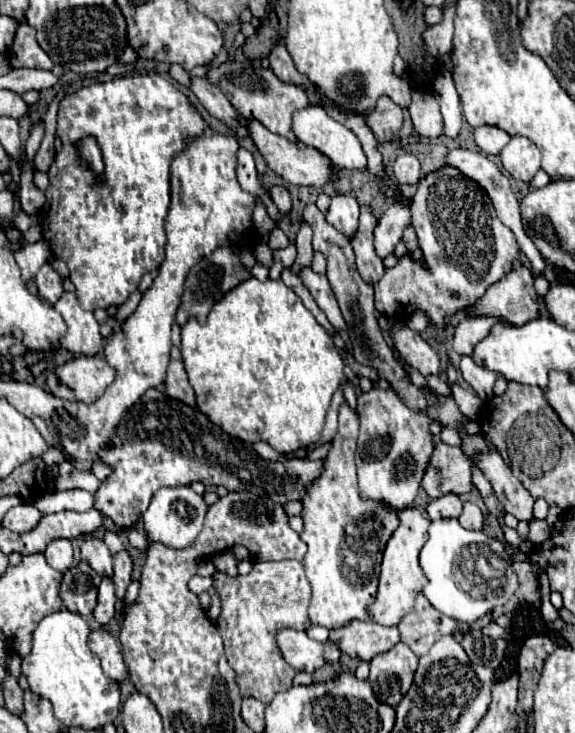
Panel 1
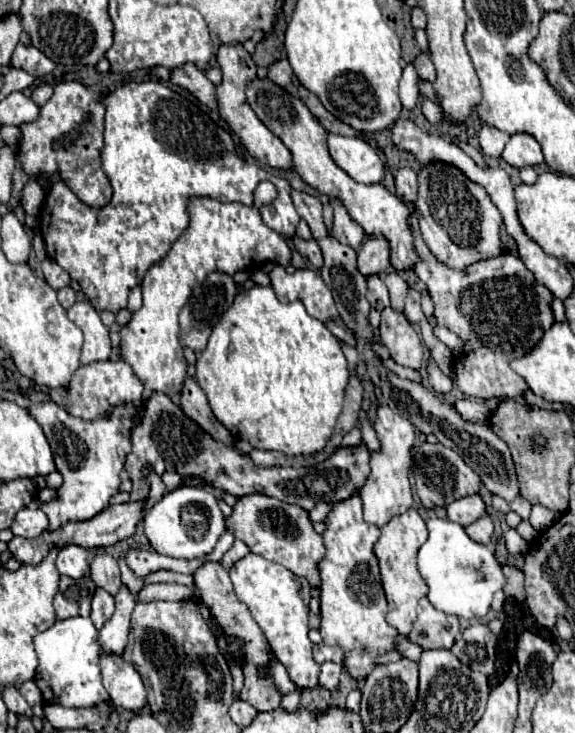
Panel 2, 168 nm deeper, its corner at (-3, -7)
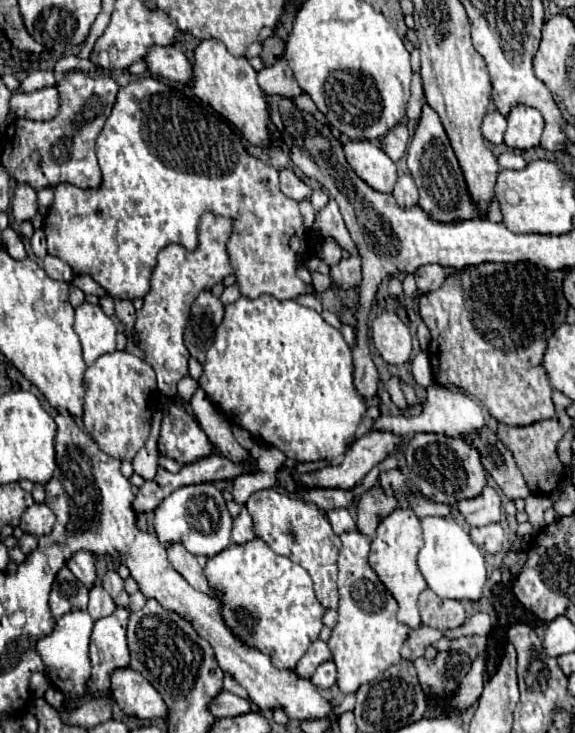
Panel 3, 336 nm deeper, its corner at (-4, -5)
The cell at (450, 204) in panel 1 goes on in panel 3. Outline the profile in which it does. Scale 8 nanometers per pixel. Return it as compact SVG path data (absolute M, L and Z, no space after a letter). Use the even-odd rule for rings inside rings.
M424 106L420 124L408 146L408 168L410 168L410 174L420 192L418 206L426 214L432 214L432 218L436 218L436 222L458 222L460 218L464 218L464 220L486 218L486 214L472 200L468 186L464 182L464 174L456 160L456 154L450 146L450 140L440 124L438 114L430 106Z

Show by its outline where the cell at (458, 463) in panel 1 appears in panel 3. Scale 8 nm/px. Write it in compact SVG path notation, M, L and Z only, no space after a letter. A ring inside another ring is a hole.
M414 434L406 446L406 466L410 482L432 502L454 506L458 500L476 498L486 486L486 472L474 446L444 434Z

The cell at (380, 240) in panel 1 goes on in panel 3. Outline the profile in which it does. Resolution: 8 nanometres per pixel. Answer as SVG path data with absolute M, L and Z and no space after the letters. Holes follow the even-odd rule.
M350 256L348 260L340 260L336 266L332 266L330 276L332 280L340 286L340 288L352 288L356 284L360 284L360 274L362 274L362 266L360 266L360 256Z

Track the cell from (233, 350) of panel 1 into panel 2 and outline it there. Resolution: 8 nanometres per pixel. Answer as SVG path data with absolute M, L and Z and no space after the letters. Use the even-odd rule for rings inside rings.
M253 286L237 294L233 306L213 328L207 348L197 354L197 384L207 394L215 418L235 438L241 436L243 426L243 440L253 448L279 450L287 456L323 452L335 432L347 382L349 370L339 340L323 322L307 314L301 300L283 304L269 286Z

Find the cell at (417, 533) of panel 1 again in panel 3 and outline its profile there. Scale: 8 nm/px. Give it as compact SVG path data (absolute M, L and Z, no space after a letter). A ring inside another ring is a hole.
M396 508L376 530L370 548L370 566L382 580L382 584L390 590L394 600L398 602L398 618L410 628L420 626L418 614L418 596L426 588L426 580L416 566L416 556L422 546L422 528L418 516L410 508Z

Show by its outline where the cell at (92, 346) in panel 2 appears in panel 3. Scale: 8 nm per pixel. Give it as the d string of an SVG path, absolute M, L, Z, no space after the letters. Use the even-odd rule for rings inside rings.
M84 302L76 308L74 330L82 342L86 366L94 364L98 356L116 350L116 326L98 304Z

